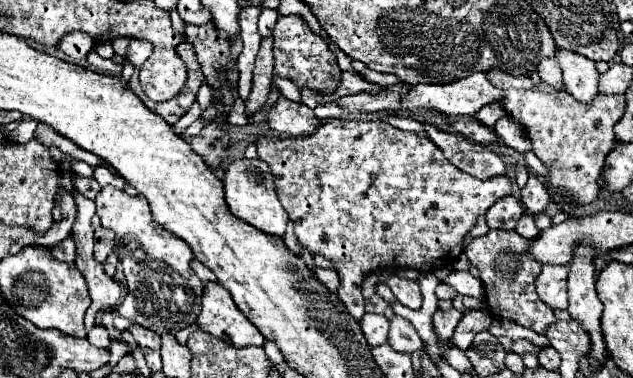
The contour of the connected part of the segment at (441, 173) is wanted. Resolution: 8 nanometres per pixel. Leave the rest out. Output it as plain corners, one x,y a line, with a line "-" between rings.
337,118
337,120
329,120
329,122
321,124
315,134
305,136
305,138
261,136
255,144
257,144
257,150
259,150
259,158
269,164
269,168
275,176
277,194
279,194
279,200
281,200
283,208
289,212
289,218
295,224
295,236
299,238
303,248
307,248
311,254
319,254
319,256
323,256
323,258
327,258
335,264
335,270
341,274
341,288
339,288
337,294
339,294
341,302
345,304
345,308
349,310
349,314
353,314
353,318
357,318
357,322
365,316
365,302
363,302
363,296
361,296
361,280
367,274
383,272
385,268
413,268
417,272
429,272
429,270
435,270
437,266
453,264
457,260
457,256
463,252
463,244
461,244
463,236
477,224
477,218
485,216
489,206
493,206
499,198
511,194
509,176
497,176
497,178
491,178
491,180
477,180
473,176
457,170
429,138
421,138
413,132
397,130
395,126
389,126
383,120
357,122
357,120

